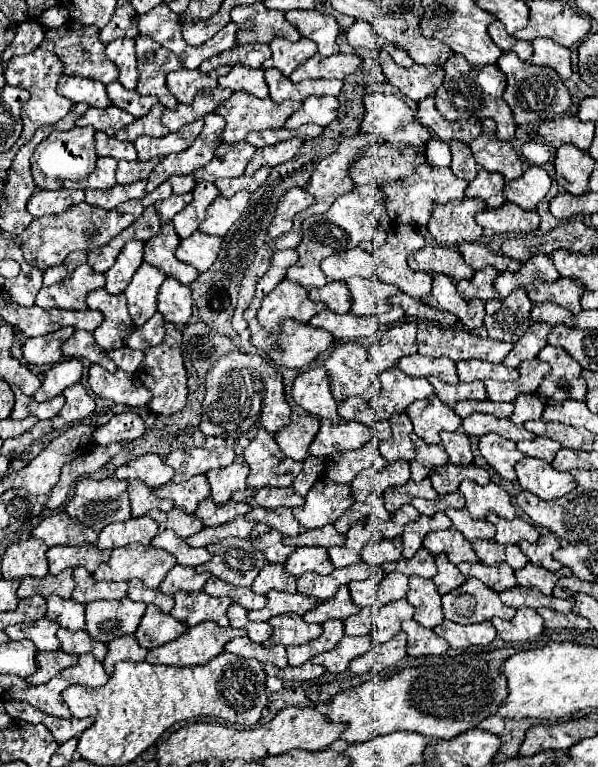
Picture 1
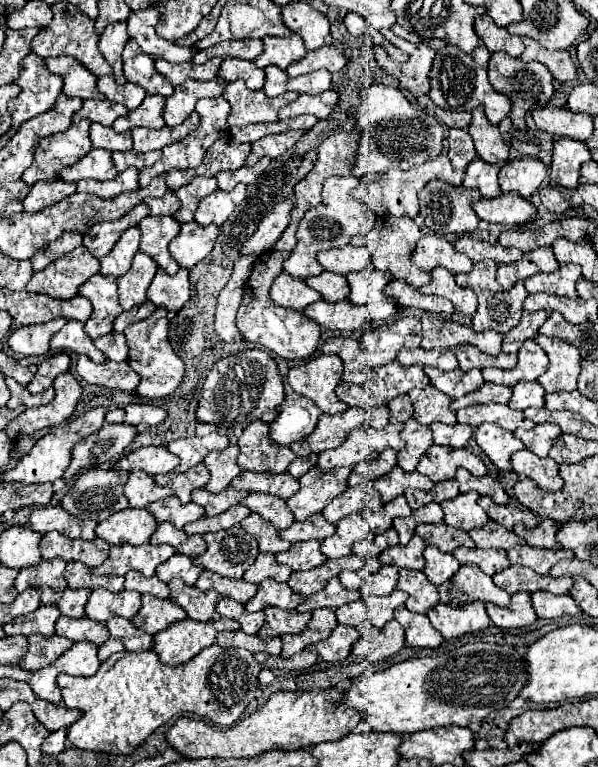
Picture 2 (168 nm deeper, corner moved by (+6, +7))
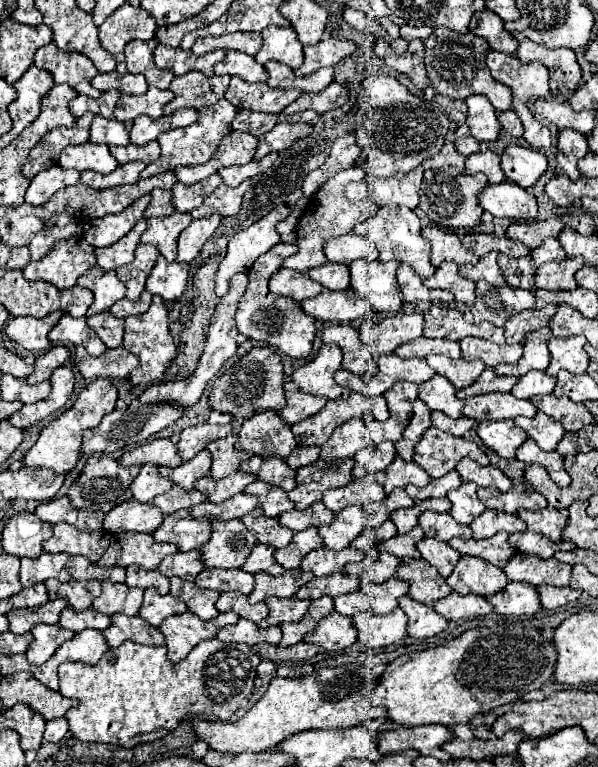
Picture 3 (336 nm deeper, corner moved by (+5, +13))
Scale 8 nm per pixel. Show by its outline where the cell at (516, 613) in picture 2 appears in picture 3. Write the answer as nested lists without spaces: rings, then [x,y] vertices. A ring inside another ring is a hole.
[[[508,582],[504,592],[486,598],[502,616],[534,616],[540,610],[536,588],[528,582]]]

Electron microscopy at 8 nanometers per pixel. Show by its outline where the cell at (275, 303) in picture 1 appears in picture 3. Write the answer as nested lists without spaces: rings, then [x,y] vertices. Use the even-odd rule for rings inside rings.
[[[280,268],[272,278],[270,278],[270,290],[278,296],[288,296],[296,302],[302,302],[306,298],[314,298],[322,292],[322,286],[316,284],[314,280],[310,280],[308,276],[296,272],[296,270],[288,270],[288,268]]]

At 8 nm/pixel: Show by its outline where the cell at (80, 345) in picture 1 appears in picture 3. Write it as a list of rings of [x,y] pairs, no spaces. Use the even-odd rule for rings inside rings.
[[[64,314],[60,322],[50,330],[50,342],[60,346],[84,346],[92,356],[100,356],[106,352],[106,346],[98,340],[98,336],[88,328],[86,318],[74,318],[70,314]]]

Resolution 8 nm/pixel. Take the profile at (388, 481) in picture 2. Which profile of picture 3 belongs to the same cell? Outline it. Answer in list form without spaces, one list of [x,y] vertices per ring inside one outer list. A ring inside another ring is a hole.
[[[396,456],[394,462],[386,470],[376,472],[374,476],[386,494],[390,494],[394,488],[404,488],[408,484],[424,488],[430,482],[430,476],[424,470],[420,470],[418,464],[404,462],[404,460],[400,460],[400,456]]]

